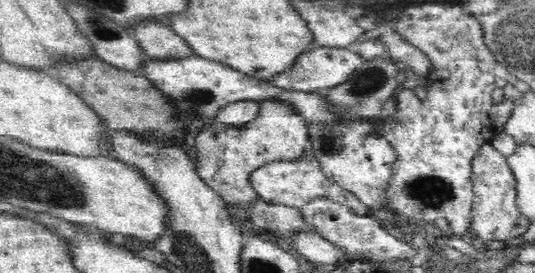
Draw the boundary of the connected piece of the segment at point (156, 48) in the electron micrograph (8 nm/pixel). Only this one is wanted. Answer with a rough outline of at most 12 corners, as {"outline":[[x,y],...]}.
{"outline":[[143,22],[130,31],[150,58],[196,56],[167,23]]}

